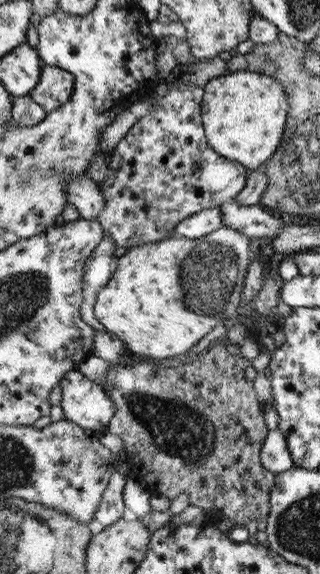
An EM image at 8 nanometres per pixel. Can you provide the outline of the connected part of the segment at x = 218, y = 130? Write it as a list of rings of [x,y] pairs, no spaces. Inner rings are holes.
[[[236,72],[218,76],[204,87],[206,92],[206,138],[214,144],[214,150],[228,160],[243,164],[248,171],[263,168],[268,159],[280,146],[286,126],[289,95],[284,86],[273,77],[261,73]]]

